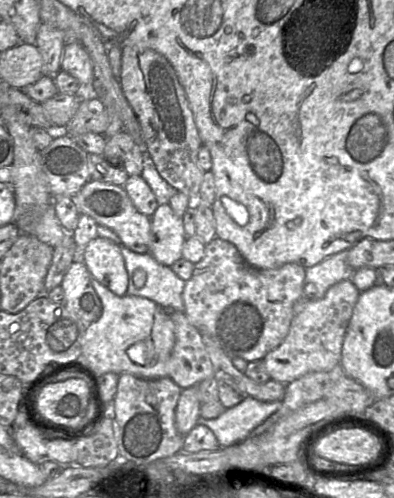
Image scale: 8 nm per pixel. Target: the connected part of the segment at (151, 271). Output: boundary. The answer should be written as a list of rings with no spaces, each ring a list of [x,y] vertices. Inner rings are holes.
[[[98,225],[97,234],[98,237],[114,241],[122,253],[128,273],[127,295],[147,298],[165,310],[185,312],[182,294],[186,281],[171,267],[160,264],[150,253],[133,252],[113,230],[104,225]],[[138,269],[147,274],[145,285],[141,288],[135,287],[133,279],[134,272]]]

